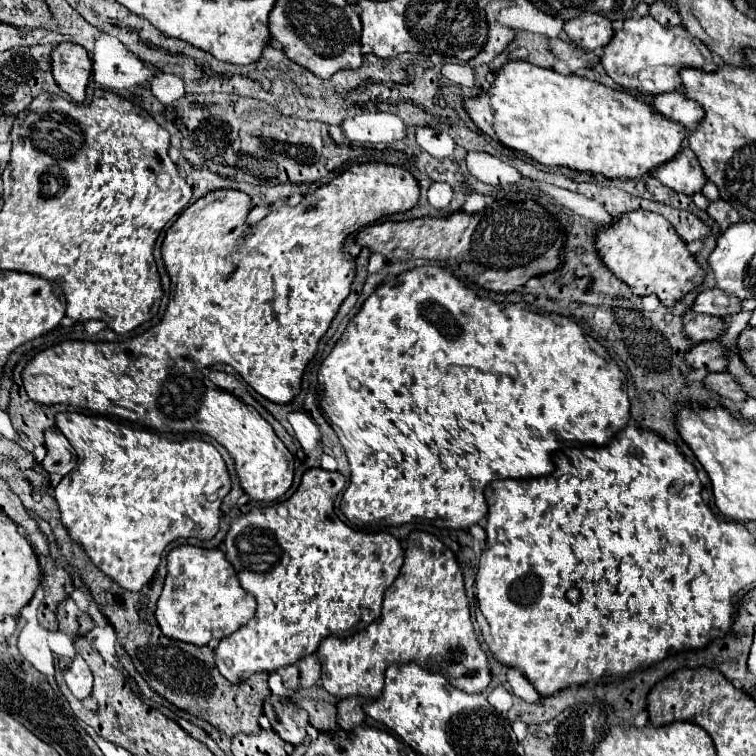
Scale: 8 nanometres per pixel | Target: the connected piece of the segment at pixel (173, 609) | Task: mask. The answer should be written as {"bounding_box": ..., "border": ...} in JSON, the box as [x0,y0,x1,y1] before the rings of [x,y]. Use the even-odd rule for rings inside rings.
{"bounding_box":[156,546,256,646],"border":[[[180,546],[168,554],[168,576],[156,606],[156,622],[164,636],[206,646],[212,638],[226,638],[256,612],[256,600],[246,592],[222,550]]]}

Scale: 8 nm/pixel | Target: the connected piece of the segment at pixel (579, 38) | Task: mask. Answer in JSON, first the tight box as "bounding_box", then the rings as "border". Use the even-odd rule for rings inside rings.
{"bounding_box":[564,14,614,52],"border":[[[582,14],[574,20],[568,20],[564,24],[564,32],[584,52],[606,46],[614,36],[612,22],[608,18],[602,18],[600,14]]]}

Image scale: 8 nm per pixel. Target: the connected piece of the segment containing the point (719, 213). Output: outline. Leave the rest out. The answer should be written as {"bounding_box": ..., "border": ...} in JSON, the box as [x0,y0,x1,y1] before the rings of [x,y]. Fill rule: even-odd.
{"bounding_box":[708,200,740,232],"border":[[[724,200],[710,202],[710,206],[708,206],[708,214],[710,214],[710,218],[720,226],[722,232],[724,232],[728,226],[740,222],[740,214],[738,214],[728,202],[724,202]]]}

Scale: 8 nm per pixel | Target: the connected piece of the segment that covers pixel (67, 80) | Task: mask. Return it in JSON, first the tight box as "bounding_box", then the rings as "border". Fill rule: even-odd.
{"bounding_box":[52,42,92,102],"border":[[[62,42],[52,52],[52,74],[56,84],[76,102],[84,102],[86,86],[92,74],[92,60],[88,52],[70,42]]]}

